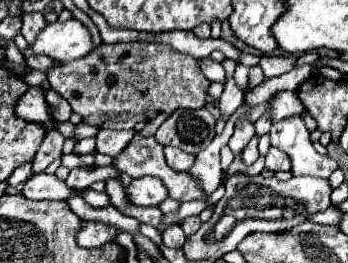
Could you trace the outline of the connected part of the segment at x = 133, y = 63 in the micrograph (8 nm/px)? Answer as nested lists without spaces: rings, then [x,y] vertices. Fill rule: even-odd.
[[[133,41],[133,43],[117,43],[117,45],[99,45],[93,53],[81,57],[81,59],[75,59],[75,61],[69,61],[69,63],[57,63],[53,67],[47,69],[47,79],[51,83],[51,87],[61,93],[69,105],[73,107],[73,113],[79,113],[83,117],[85,123],[97,127],[97,129],[133,129],[139,121],[151,121],[153,117],[157,117],[159,113],[173,113],[177,109],[201,109],[205,107],[205,97],[207,97],[207,89],[209,89],[209,79],[203,75],[199,63],[195,57],[187,55],[187,53],[179,53],[175,51],[173,47],[165,45],[165,43],[147,43],[147,41]]]

